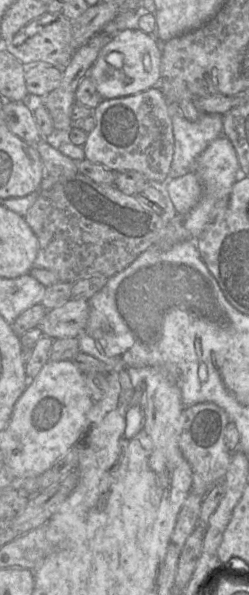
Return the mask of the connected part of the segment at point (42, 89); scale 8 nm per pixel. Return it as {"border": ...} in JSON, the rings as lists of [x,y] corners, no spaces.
{"border":[[[36,63],[25,67],[24,76],[28,94],[45,97],[60,85],[63,69],[46,63]]]}

